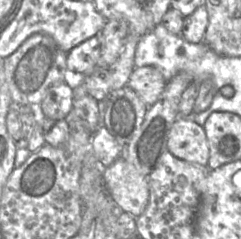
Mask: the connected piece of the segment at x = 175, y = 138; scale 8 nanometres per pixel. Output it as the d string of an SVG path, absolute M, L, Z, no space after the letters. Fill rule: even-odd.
M179 116L173 123L168 151L184 161L207 168L210 151L204 128L189 117Z

